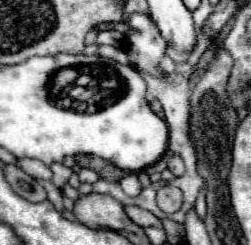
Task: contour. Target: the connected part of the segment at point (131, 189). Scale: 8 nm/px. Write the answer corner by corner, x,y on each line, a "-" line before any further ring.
134,172
126,174
126,176
120,180
120,186
122,186
122,190
124,190
128,196
138,196
140,190
142,190
142,186
140,186
140,182
138,182
138,178
136,178

